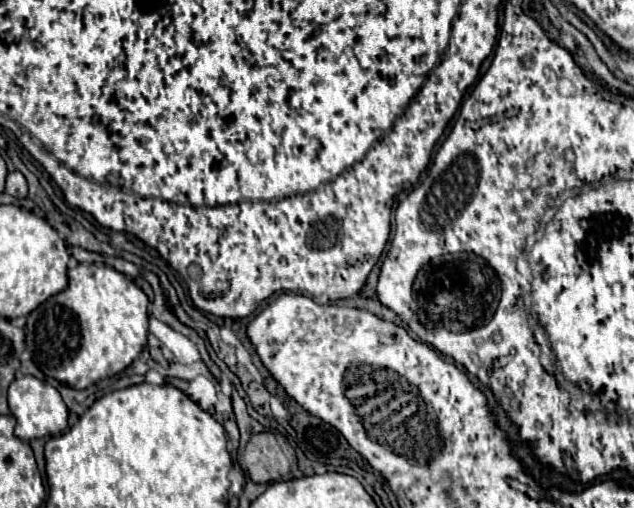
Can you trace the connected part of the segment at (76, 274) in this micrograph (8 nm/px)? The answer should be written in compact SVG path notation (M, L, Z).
M83 265L69 269L69 285L65 291L49 297L27 317L25 343L33 355L33 363L47 375L57 379L61 385L71 389L85 389L99 379L125 371L147 343L147 295L129 281L123 273L105 265Z

